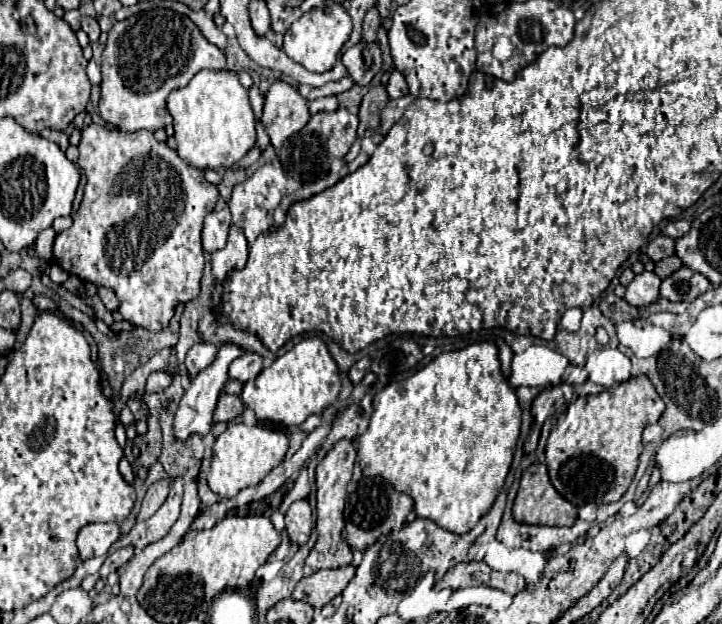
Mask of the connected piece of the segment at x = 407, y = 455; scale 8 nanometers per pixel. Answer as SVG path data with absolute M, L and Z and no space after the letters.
M483 341L483 343L473 343L469 347L463 347L459 351L441 353L429 365L425 365L421 371L411 375L409 379L399 381L399 383L391 383L381 393L377 393L375 399L373 399L373 415L371 415L369 427L357 439L359 441L357 457L359 457L359 463L361 463L361 469L363 469L365 477L381 475L383 479L391 481L391 485L395 485L395 489L399 489L401 493L411 495L413 501L415 501L417 517L431 519L437 525L441 525L443 529L453 531L453 533L467 533L467 529L473 529L475 523L483 517L483 513L487 513L487 509L491 509L495 497L499 495L499 491L505 483L505 477L507 477L511 461L513 461L513 453L515 453L515 445L517 445L517 437L519 437L519 427L521 427L521 409L517 407L515 389L509 385L509 381L501 373L499 349L493 341Z

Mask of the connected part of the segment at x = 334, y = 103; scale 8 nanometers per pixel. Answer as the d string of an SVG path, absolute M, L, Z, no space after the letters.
M329 95L329 97L321 97L321 99L315 99L315 101L309 101L307 107L309 107L311 113L319 113L319 111L335 111L335 109L339 109L339 101L337 101L335 95Z

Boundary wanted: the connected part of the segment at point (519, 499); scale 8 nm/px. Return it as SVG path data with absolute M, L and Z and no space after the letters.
M533 463L521 477L519 493L515 497L513 505L513 517L519 523L529 523L529 525L557 525L557 527L569 527L577 519L577 509L571 505L567 499L563 499L557 489L551 485L549 475L547 475L547 465L545 463Z

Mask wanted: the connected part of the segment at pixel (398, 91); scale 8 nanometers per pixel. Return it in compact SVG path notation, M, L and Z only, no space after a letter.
M391 71L389 83L387 83L387 93L389 93L391 99L399 99L399 97L403 97L403 95L409 93L407 83L405 83L405 77L399 71Z

